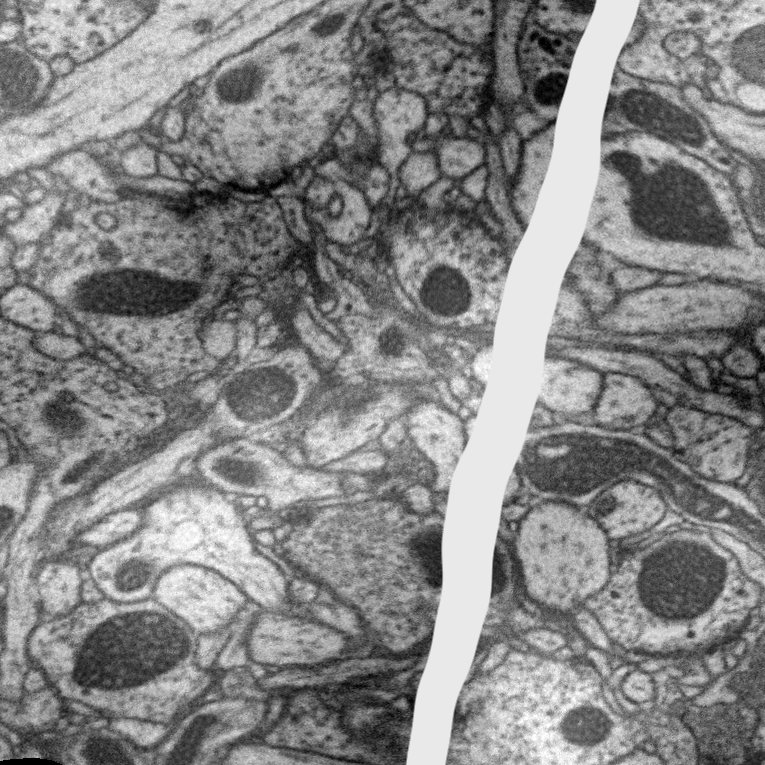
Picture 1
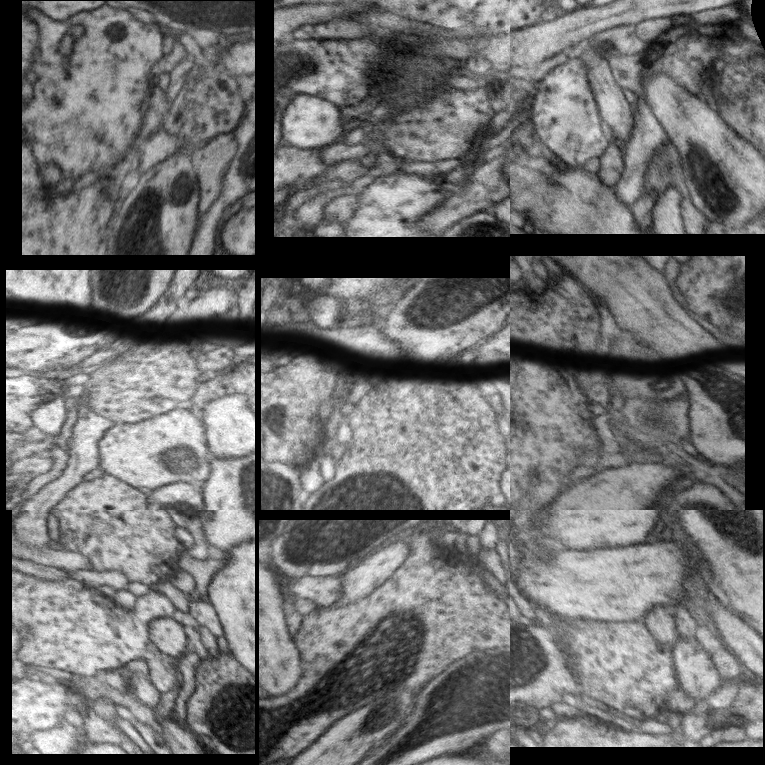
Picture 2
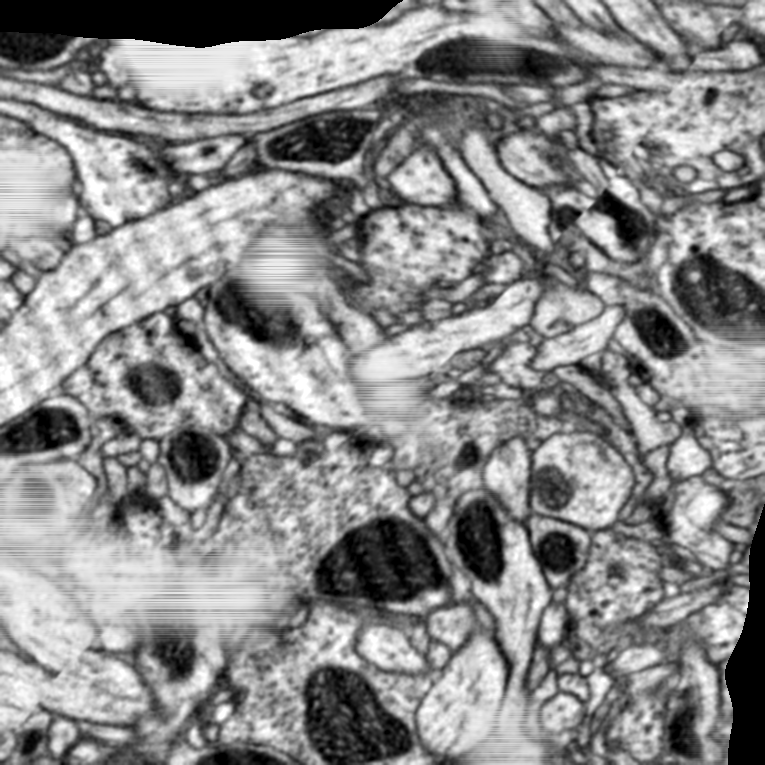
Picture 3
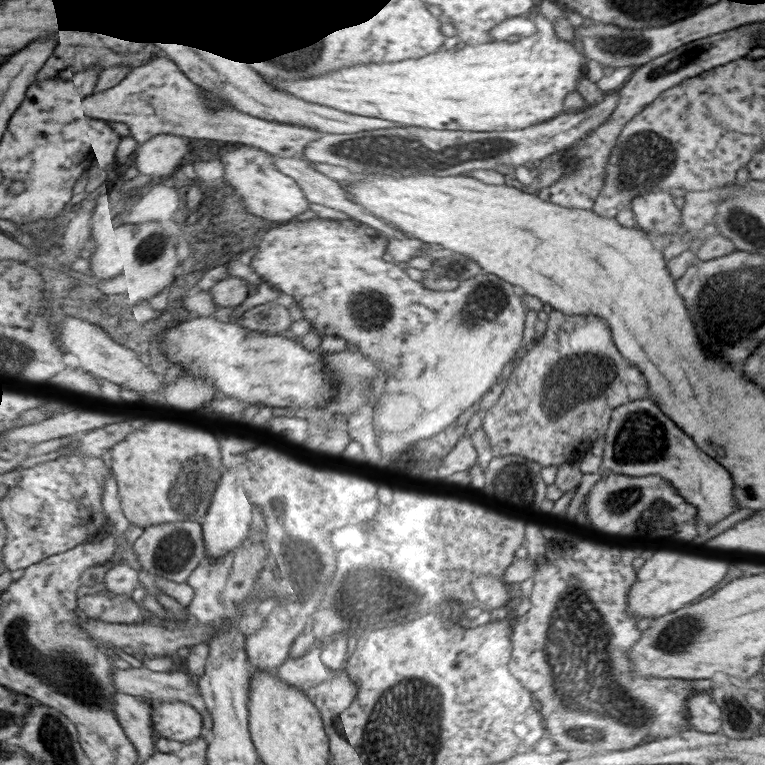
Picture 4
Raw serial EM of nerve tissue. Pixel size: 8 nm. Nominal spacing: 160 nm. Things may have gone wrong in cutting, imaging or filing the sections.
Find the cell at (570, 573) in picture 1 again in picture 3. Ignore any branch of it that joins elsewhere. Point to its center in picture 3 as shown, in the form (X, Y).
(461, 711)

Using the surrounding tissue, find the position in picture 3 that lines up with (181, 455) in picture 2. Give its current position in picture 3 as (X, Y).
(556, 488)

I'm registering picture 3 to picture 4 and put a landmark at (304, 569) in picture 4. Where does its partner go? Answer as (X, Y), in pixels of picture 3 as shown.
(442, 526)

